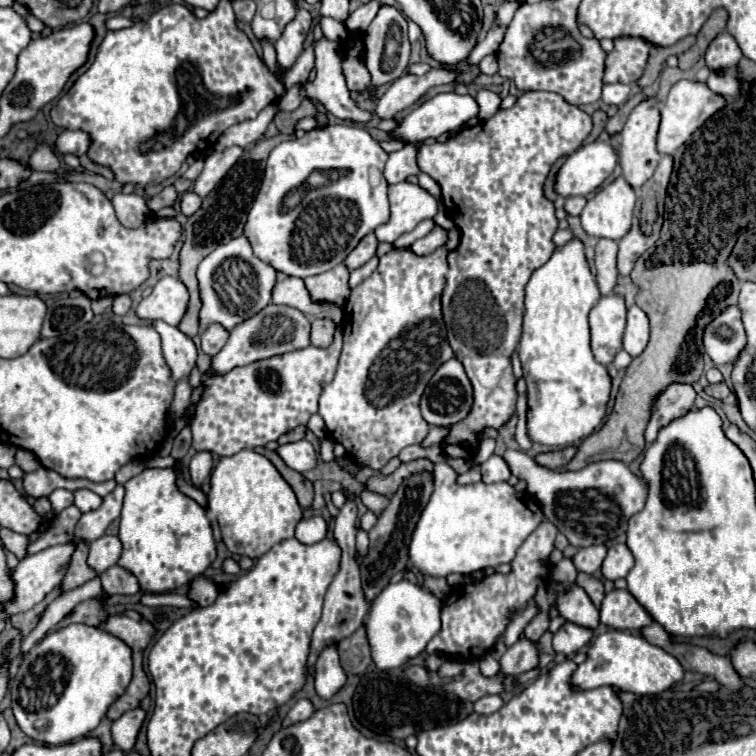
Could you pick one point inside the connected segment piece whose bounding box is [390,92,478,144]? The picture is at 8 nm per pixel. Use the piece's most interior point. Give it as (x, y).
(448, 112)

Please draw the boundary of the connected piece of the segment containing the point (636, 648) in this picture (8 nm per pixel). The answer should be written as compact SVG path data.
M606 632L598 636L600 648L598 648L598 658L596 658L596 640L588 648L588 660L576 668L576 672L570 678L570 686L574 690L592 690L600 686L616 686L624 692L634 692L634 694L656 694L668 690L672 684L680 682L684 678L684 668L682 664L668 652L664 652L658 646L648 644L644 638L638 634L628 634L628 632Z

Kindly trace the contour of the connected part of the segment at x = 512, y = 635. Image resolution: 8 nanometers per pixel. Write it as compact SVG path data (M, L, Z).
M528 602L528 604L526 604L526 608L522 610L522 614L514 616L514 620L508 624L506 634L504 634L504 644L506 644L506 646L512 646L512 644L522 636L524 626L532 620L532 616L534 616L536 612L538 612L536 604L534 604L534 602Z

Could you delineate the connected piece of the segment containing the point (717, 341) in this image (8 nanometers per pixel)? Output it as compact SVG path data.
M738 306L724 308L724 312L720 312L708 324L708 328L704 328L702 342L706 354L716 366L734 364L746 344L746 332L740 308Z

